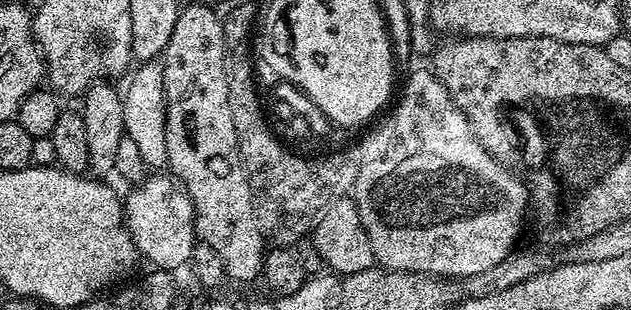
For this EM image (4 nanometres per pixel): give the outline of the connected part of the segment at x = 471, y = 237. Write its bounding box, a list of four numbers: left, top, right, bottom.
[368,70,528,279]

